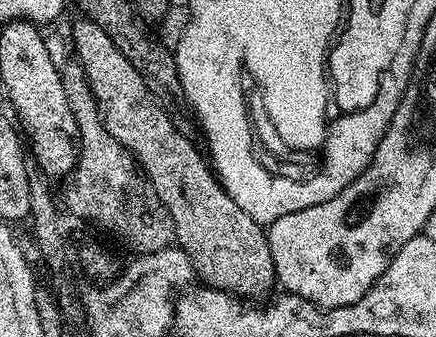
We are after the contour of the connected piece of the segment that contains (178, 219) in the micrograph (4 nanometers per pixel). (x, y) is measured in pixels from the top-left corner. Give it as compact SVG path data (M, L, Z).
M81 21L74 26L72 50L98 105L98 116L109 134L130 151L130 155L134 157L142 173L145 174L147 182L170 213L177 249L187 254L194 265L195 275L199 279L203 278L206 281L203 283L209 289L222 290L243 300L265 299L267 297L265 294L274 286L274 278L276 282L274 248L267 231L252 216L248 216L235 200L232 200L219 182L211 163L204 157L203 151L198 151L199 147L188 141L174 127L174 121L169 114L148 92L140 72L136 72L136 68L132 68L124 52L120 52L120 48L116 48L116 44L108 40L108 32L104 32L104 28L100 28L92 21Z

